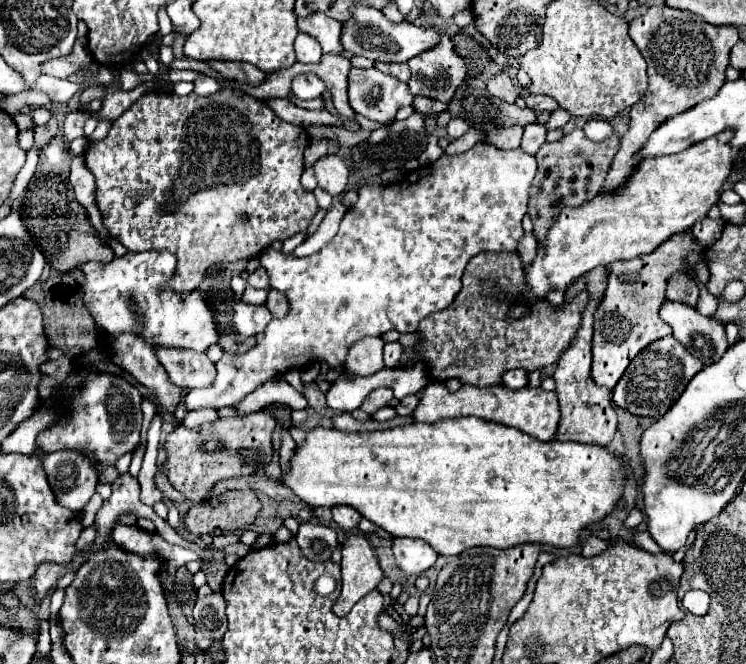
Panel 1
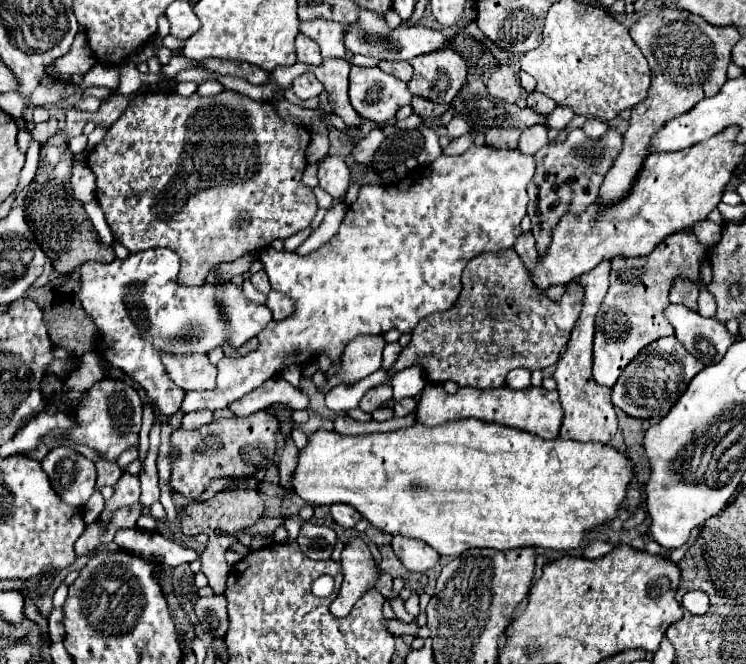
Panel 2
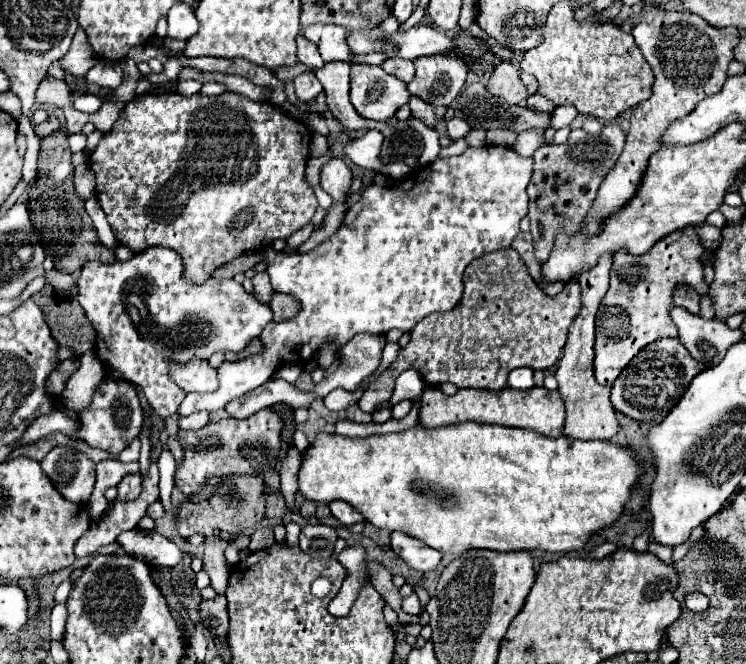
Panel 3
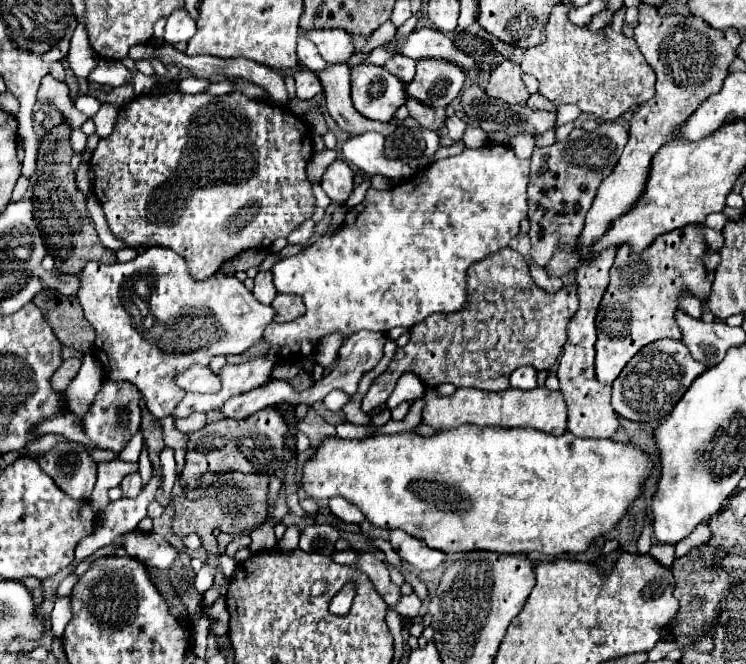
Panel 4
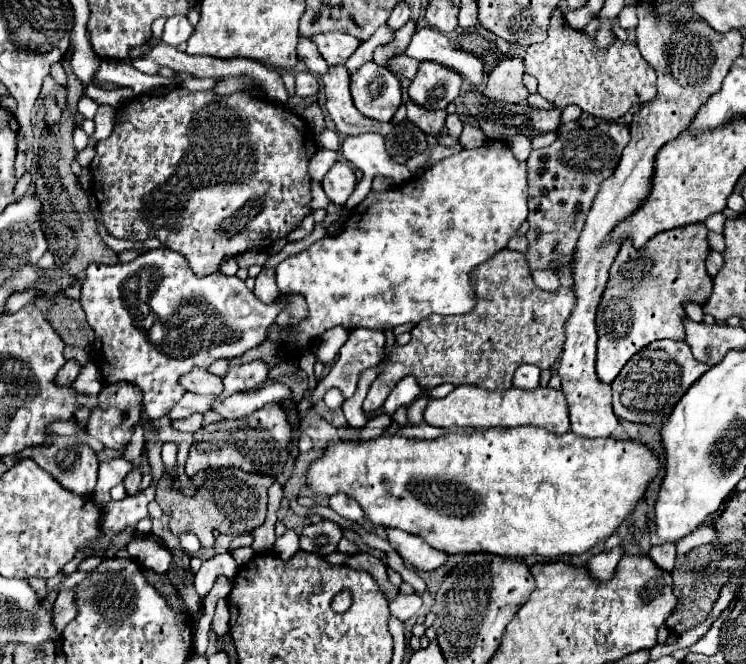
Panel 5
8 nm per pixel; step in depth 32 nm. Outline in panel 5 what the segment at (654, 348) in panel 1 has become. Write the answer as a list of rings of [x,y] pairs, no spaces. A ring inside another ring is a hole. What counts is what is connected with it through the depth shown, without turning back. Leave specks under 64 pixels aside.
[[[656,340],[640,352],[636,352],[612,382],[614,414],[620,420],[660,426],[668,420],[676,402],[706,370],[708,366],[692,356],[692,350],[686,342]]]

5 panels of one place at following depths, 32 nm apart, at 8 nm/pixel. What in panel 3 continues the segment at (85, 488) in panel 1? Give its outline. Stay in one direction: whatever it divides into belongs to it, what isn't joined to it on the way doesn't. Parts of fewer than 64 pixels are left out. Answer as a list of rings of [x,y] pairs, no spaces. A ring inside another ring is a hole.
[[[70,444],[56,446],[40,460],[40,466],[60,488],[62,496],[78,504],[88,502],[96,482],[96,464],[86,454]]]

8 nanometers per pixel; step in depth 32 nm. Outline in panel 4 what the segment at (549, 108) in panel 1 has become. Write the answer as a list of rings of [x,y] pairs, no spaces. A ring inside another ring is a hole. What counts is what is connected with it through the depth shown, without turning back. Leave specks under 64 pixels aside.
[[[532,94],[530,98],[528,98],[528,106],[530,108],[536,108],[536,110],[556,110],[556,106],[552,104],[552,102],[548,102],[544,96],[540,96],[540,94]]]

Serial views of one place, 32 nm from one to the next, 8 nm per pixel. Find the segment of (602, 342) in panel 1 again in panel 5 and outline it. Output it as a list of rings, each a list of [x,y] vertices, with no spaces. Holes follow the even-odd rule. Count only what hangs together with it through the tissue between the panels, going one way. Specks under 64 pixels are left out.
[[[690,224],[652,236],[640,250],[632,240],[624,240],[620,252],[610,268],[610,278],[596,312],[598,324],[598,378],[610,384],[616,372],[640,348],[660,338],[684,340],[684,304],[706,304],[712,294],[712,278],[704,262],[710,252],[708,228],[704,224]]]

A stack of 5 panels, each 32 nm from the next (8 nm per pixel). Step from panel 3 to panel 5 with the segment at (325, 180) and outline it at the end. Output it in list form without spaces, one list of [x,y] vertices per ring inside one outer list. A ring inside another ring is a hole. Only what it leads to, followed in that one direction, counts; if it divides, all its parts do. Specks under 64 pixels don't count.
[[[338,160],[338,162],[330,168],[330,172],[324,176],[322,186],[324,186],[324,192],[326,192],[326,196],[330,198],[332,204],[344,206],[346,200],[348,200],[348,196],[350,196],[350,194],[354,192],[354,188],[356,188],[354,170],[352,170],[346,162]]]

